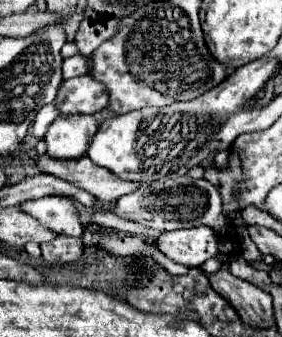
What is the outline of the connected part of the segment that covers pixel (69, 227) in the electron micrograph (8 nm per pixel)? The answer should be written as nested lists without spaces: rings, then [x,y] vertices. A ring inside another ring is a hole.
[[[47,195],[41,199],[25,201],[21,203],[21,209],[39,219],[47,229],[57,231],[59,235],[83,237],[83,225],[77,217],[77,209],[71,199],[67,197],[57,197],[57,195]]]

